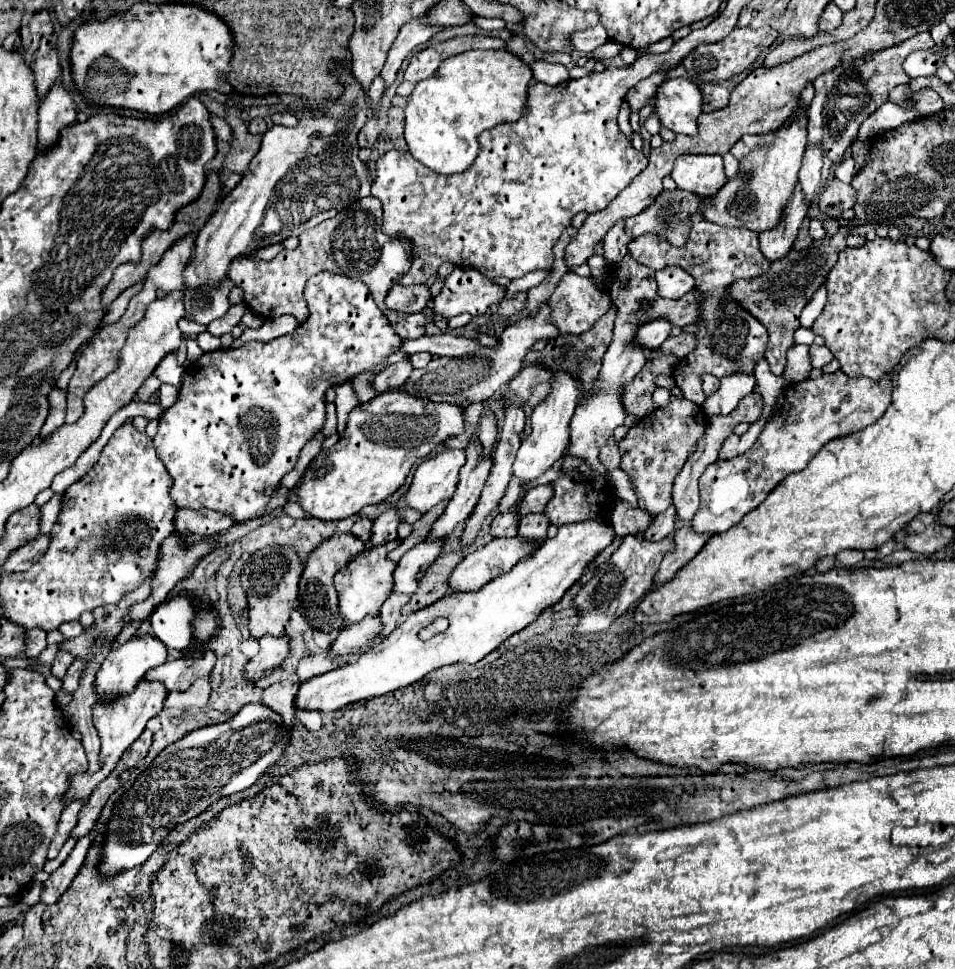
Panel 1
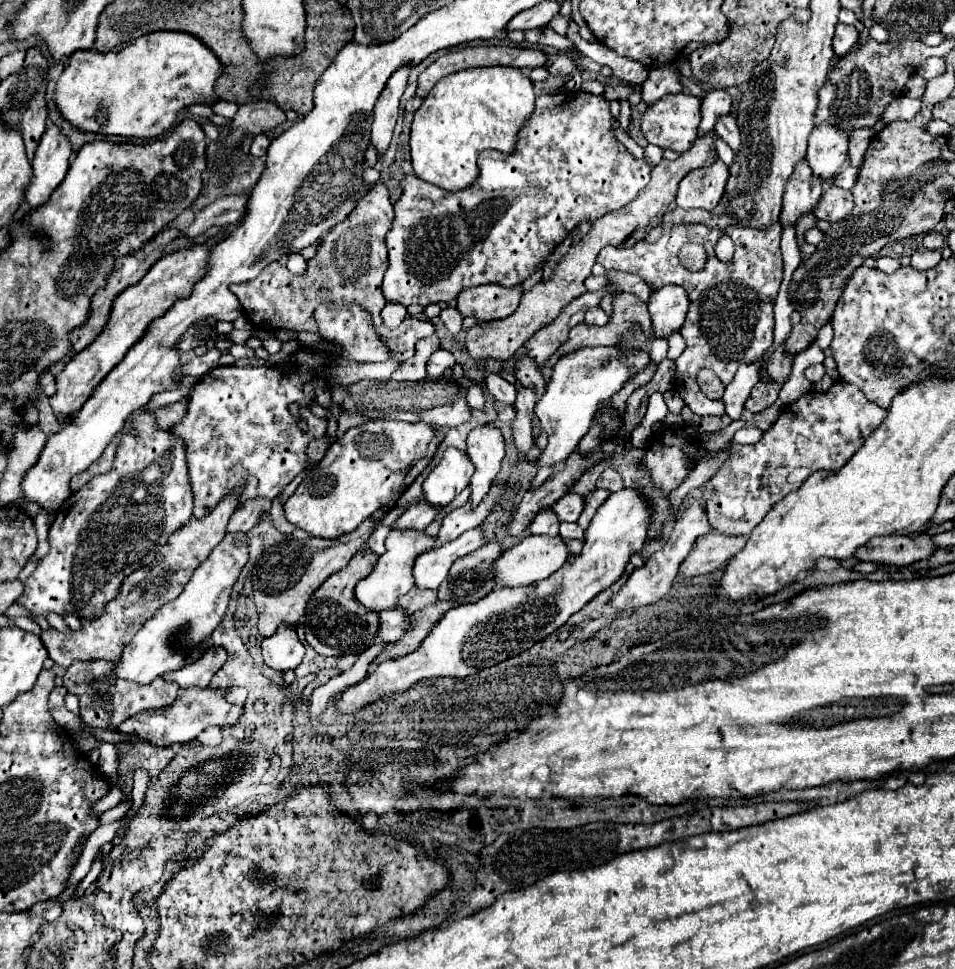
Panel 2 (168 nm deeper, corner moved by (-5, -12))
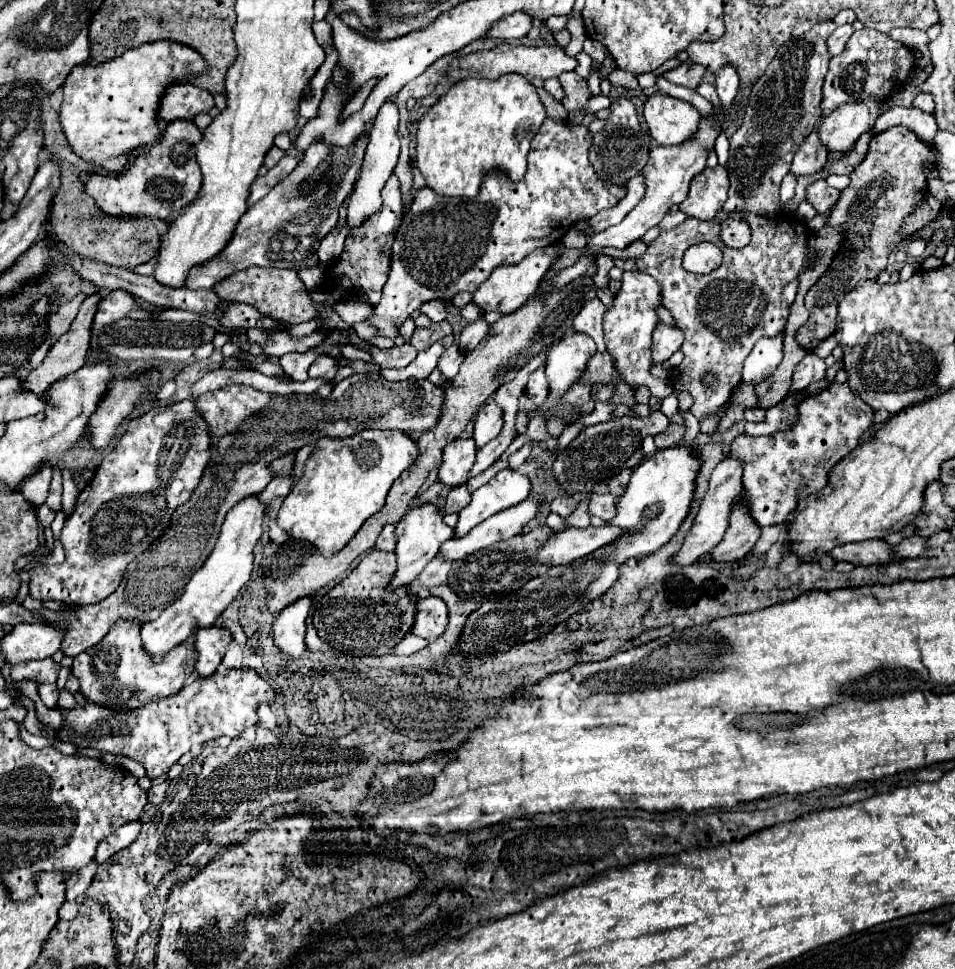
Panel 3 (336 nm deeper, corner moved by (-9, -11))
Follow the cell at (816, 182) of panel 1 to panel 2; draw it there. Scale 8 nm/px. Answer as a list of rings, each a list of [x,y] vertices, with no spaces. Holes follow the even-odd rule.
[[[822,124],[812,130],[808,138],[806,162],[820,182],[826,182],[836,172],[840,172],[840,166],[846,158],[848,158],[848,138],[842,130],[832,128],[830,124]]]

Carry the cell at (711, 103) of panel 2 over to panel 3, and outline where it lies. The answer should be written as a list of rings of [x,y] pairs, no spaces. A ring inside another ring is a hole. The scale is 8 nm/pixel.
[[[726,63],[720,71],[716,71],[716,91],[718,91],[718,97],[722,101],[722,105],[730,105],[738,93],[738,75],[736,75],[736,69]]]

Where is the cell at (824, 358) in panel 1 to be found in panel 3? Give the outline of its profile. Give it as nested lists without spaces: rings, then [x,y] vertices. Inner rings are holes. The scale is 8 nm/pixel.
[[[808,353],[800,363],[798,367],[794,369],[794,375],[792,375],[792,385],[790,385],[790,391],[804,391],[810,383],[814,381],[820,381],[826,373],[826,363],[824,359],[820,359],[818,355],[814,353]]]

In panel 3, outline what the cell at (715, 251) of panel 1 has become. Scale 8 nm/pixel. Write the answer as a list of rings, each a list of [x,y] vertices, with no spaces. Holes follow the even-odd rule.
[[[720,209],[718,211],[718,215],[716,215],[716,219],[712,219],[712,221],[700,221],[700,219],[694,219],[694,217],[688,217],[682,225],[678,225],[678,227],[674,227],[674,229],[670,229],[670,231],[664,231],[664,233],[660,233],[660,237],[656,237],[650,245],[648,245],[648,249],[646,249],[646,253],[642,255],[642,257],[638,257],[638,259],[630,259],[630,261],[620,261],[620,259],[616,259],[614,263],[616,263],[616,267],[622,267],[624,271],[642,271],[642,273],[648,273],[648,275],[652,275],[660,285],[662,285],[662,297],[664,297],[664,307],[672,313],[672,317],[676,319],[676,325],[684,331],[684,343],[682,343],[682,353],[684,353],[684,361],[680,363],[680,367],[678,367],[678,375],[676,375],[676,379],[674,379],[674,383],[672,383],[672,387],[676,389],[676,391],[688,391],[692,397],[694,397],[694,405],[692,405],[692,415],[694,417],[704,417],[704,415],[710,415],[710,413],[716,413],[728,399],[730,399],[732,394],[732,389],[742,381],[742,363],[744,363],[744,359],[746,359],[746,355],[752,351],[752,347],[754,347],[754,343],[760,339],[760,337],[774,337],[774,335],[778,335],[782,329],[784,329],[784,325],[786,325],[786,319],[788,319],[788,315],[790,315],[790,305],[794,303],[794,297],[796,297],[796,291],[798,291],[798,275],[802,273],[802,271],[806,271],[806,269],[810,269],[810,263],[812,263],[812,257],[814,257],[814,251],[810,249],[810,245],[808,245],[809,234],[811,233],[810,229],[806,227],[806,223],[801,221],[797,217],[791,217],[787,213],[782,213],[786,215],[777,215],[772,218],[764,218],[760,215],[746,215],[746,221],[750,223],[750,227],[752,227],[752,241],[750,241],[750,245],[748,247],[744,247],[744,249],[738,249],[738,251],[730,251],[728,247],[724,247],[724,243],[720,241],[720,223],[725,220],[725,218],[730,217],[731,213],[726,213]],[[704,241],[710,241],[710,243],[714,243],[714,245],[718,245],[720,247],[720,251],[724,253],[724,261],[722,261],[722,265],[716,269],[716,271],[712,271],[710,275],[696,275],[696,273],[688,273],[688,271],[684,271],[684,267],[682,267],[682,255],[684,255],[684,251],[690,247],[690,245],[698,245],[698,243],[704,243]],[[708,373],[712,373],[712,375],[716,375],[716,379],[718,379],[718,385],[716,385],[716,389],[714,387],[706,387],[704,383],[702,383],[702,375],[708,375]]]

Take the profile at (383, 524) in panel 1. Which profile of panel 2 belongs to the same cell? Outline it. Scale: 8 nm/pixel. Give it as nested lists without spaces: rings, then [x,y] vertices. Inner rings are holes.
[[[420,500],[416,504],[412,504],[396,522],[394,522],[394,530],[424,530],[432,520],[434,516],[438,514],[440,510],[430,506],[428,502]]]

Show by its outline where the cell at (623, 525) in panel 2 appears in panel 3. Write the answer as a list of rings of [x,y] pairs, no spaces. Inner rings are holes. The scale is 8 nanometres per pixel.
[[[692,445],[658,449],[650,459],[642,461],[634,469],[626,493],[620,497],[616,517],[610,521],[610,525],[626,527],[626,535],[584,559],[560,567],[550,567],[544,575],[528,581],[522,589],[504,599],[482,603],[480,609],[468,617],[464,633],[458,641],[458,651],[462,655],[470,653],[470,657],[490,655],[492,651],[506,651],[516,643],[542,637],[570,615],[582,611],[592,599],[600,597],[606,589],[612,587],[612,583],[618,579],[618,567],[626,559],[652,555],[672,539],[690,511],[700,465],[702,461],[698,457],[698,449]]]

